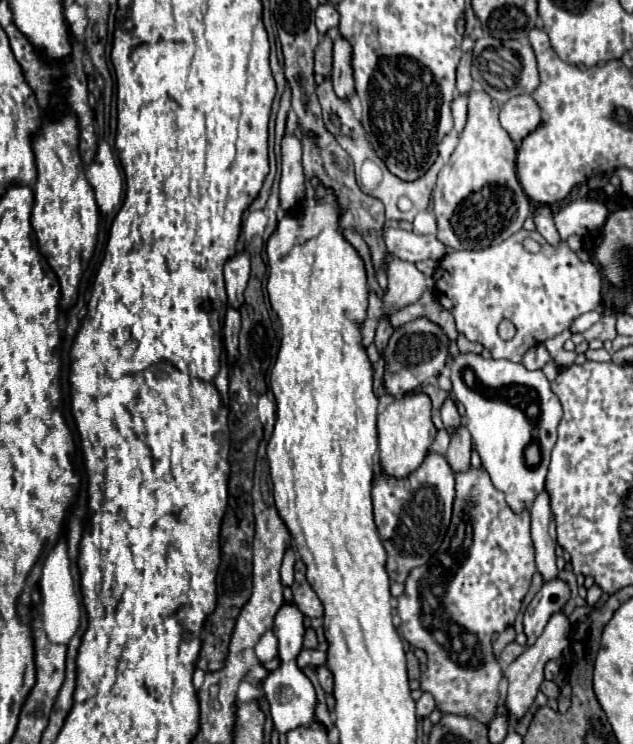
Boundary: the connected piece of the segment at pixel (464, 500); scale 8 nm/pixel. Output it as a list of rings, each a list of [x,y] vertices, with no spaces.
[[[470,468],[470,472],[456,474],[454,516],[446,538],[428,564],[410,572],[406,590],[402,596],[398,596],[396,606],[396,612],[402,618],[402,636],[414,648],[422,648],[428,654],[426,670],[420,676],[420,690],[434,696],[436,708],[442,714],[468,716],[482,724],[490,724],[496,718],[502,666],[492,650],[492,634],[502,632],[506,626],[514,624],[534,572],[536,564],[528,512],[514,514],[506,504],[502,492],[498,492],[490,482],[490,476],[484,468]]]

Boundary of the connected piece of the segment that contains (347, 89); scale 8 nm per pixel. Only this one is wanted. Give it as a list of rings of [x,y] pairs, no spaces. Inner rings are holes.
[[[340,36],[334,42],[334,70],[332,70],[334,92],[340,100],[350,100],[354,96],[354,78],[350,68],[350,44]]]

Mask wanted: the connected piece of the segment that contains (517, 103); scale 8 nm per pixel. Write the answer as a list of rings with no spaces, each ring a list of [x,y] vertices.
[[[514,96],[502,106],[500,124],[506,128],[514,144],[518,146],[530,132],[534,132],[542,122],[542,112],[532,96]]]

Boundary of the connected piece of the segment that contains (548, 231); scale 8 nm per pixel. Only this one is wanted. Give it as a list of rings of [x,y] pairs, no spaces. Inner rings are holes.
[[[540,208],[540,210],[536,210],[536,214],[534,214],[534,224],[536,224],[536,230],[546,238],[548,244],[556,246],[556,244],[560,242],[558,230],[554,228],[554,220],[552,220],[552,214],[550,214],[550,208]]]

